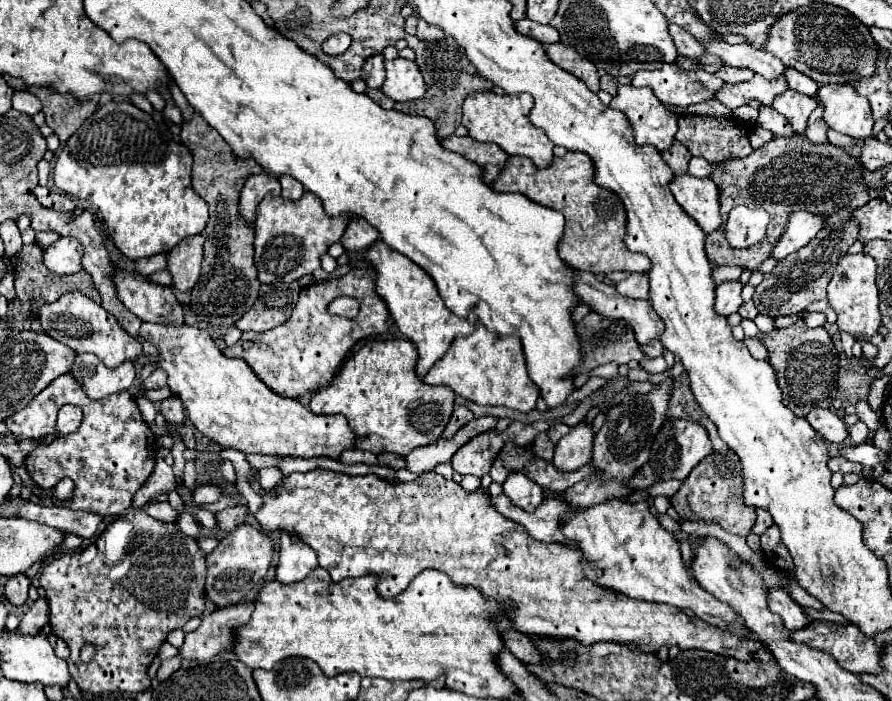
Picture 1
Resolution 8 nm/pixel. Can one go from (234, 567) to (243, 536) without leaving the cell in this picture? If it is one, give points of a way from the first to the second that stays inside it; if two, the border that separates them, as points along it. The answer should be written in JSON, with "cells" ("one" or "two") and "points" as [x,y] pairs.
{"cells":"one","points":[[240,552]]}

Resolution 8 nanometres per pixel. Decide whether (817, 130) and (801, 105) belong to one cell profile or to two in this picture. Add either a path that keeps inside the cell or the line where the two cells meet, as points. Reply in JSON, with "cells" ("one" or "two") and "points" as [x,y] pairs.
{"cells":"two","points":[[804,135],[807,127],[807,120],[809,119],[809,116],[813,113],[813,110],[817,108],[818,103]]}

